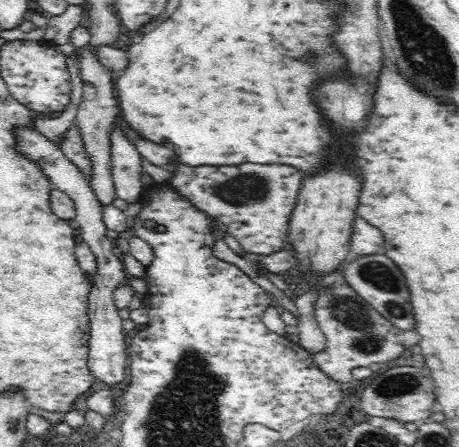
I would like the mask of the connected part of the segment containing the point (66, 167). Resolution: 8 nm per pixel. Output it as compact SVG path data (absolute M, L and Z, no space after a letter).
M37 130L19 131L19 146L29 158L40 162L44 174L49 178L53 187L64 191L73 200L76 215L74 221L79 223L76 231L76 238L89 245L91 251L97 258L97 271L91 279L91 289L87 295L87 317L89 317L89 343L86 347L89 350L87 368L90 375L109 385L109 389L117 383L121 383L127 374L126 343L128 334L123 333L123 319L118 314L113 304L113 289L124 280L127 274L124 270L124 262L121 254L117 252L115 242L107 237L106 225L102 220L103 206L95 198L93 190L89 185L89 179L71 160L62 153L62 150L49 142Z

